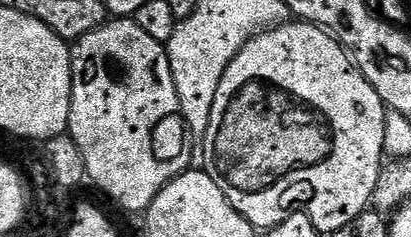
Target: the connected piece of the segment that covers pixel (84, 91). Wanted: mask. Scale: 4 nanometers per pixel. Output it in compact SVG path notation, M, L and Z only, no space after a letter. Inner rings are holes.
M121 17L96 27L76 40L71 58L73 92L67 133L75 145L79 145L79 153L83 153L86 176L94 179L98 189L106 191L123 210L144 212L170 179L182 175L191 167L189 151L185 148L185 118L181 115L175 77L171 77L171 61L166 44L143 33L132 18Z

